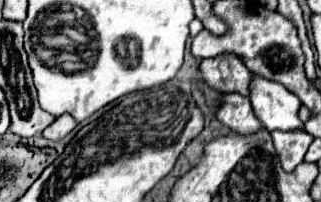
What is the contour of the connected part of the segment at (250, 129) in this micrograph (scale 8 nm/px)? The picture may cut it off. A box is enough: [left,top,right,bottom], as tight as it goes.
[215,94,261,134]

